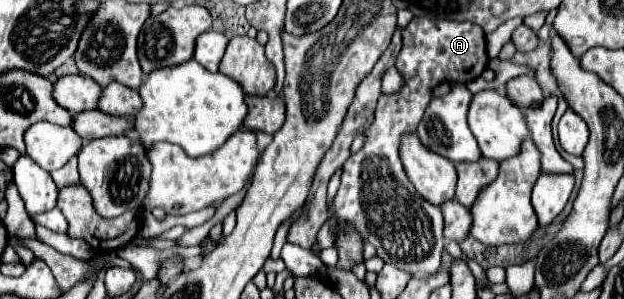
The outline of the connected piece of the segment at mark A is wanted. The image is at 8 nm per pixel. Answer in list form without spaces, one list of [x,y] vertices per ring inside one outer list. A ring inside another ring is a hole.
[[[413,17],[409,25],[403,29],[403,47],[399,53],[399,59],[395,61],[397,71],[403,77],[403,87],[391,95],[381,93],[377,109],[375,109],[375,119],[371,127],[365,131],[365,145],[353,153],[341,167],[341,185],[335,195],[333,207],[337,211],[337,217],[343,223],[351,223],[365,241],[373,243],[377,249],[377,255],[385,263],[395,263],[395,267],[407,271],[413,277],[429,277],[439,271],[441,267],[441,257],[445,251],[443,245],[443,215],[441,209],[425,203],[425,199],[415,191],[411,181],[405,175],[403,163],[399,159],[399,145],[403,135],[409,135],[417,129],[417,123],[423,117],[423,111],[433,99],[433,89],[439,83],[469,83],[471,81],[471,69],[473,69],[473,79],[477,79],[485,67],[487,67],[487,51],[485,51],[485,31],[471,23],[471,21],[439,21],[439,19],[419,19]]]

